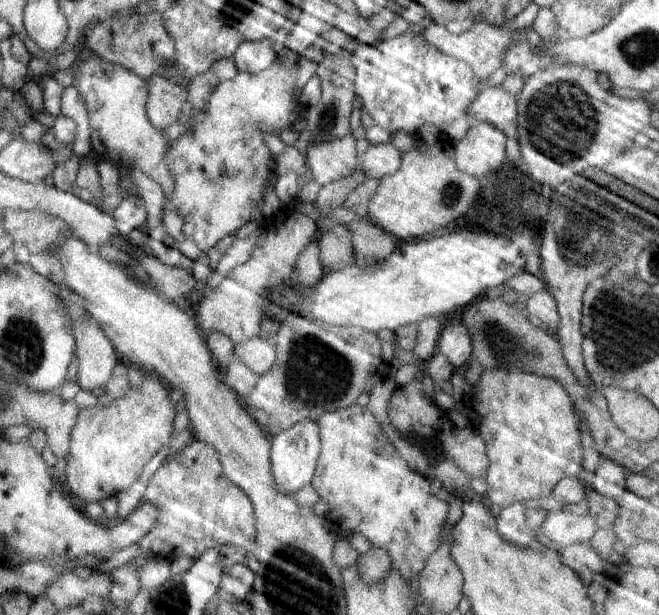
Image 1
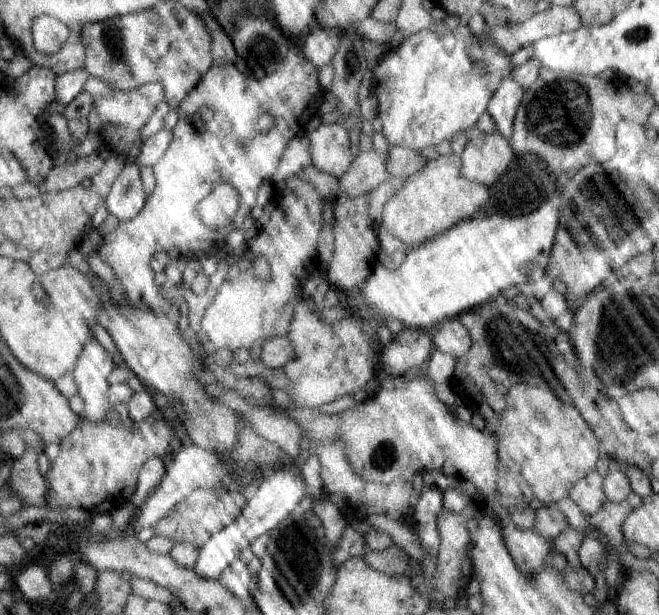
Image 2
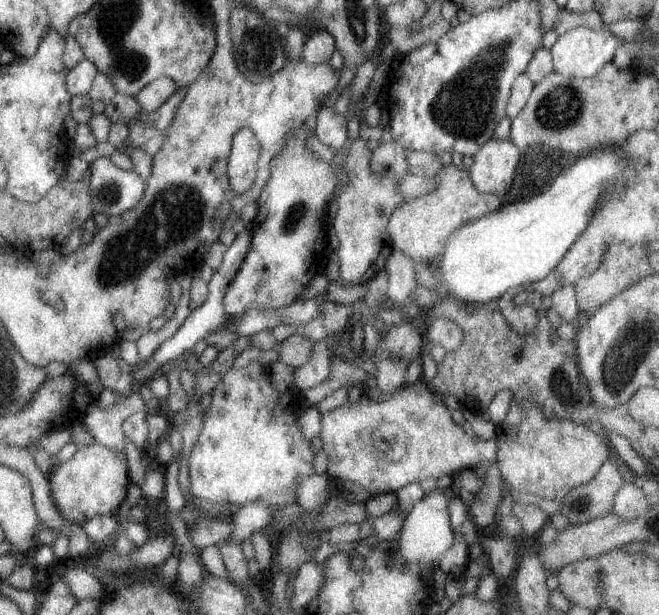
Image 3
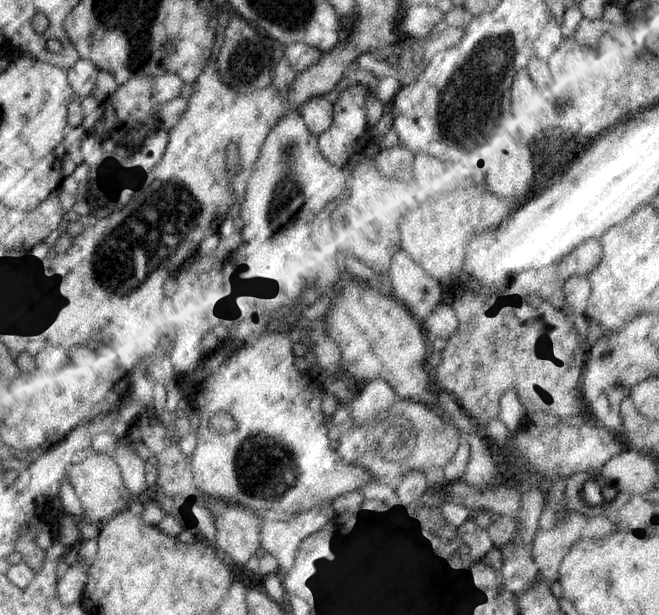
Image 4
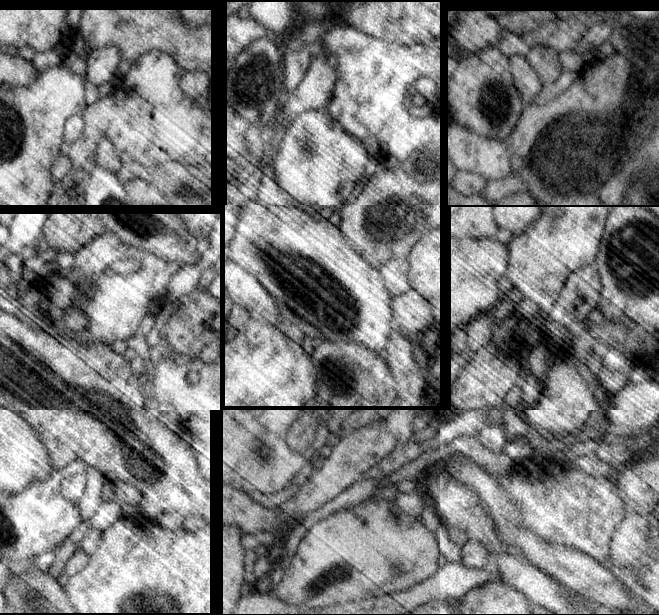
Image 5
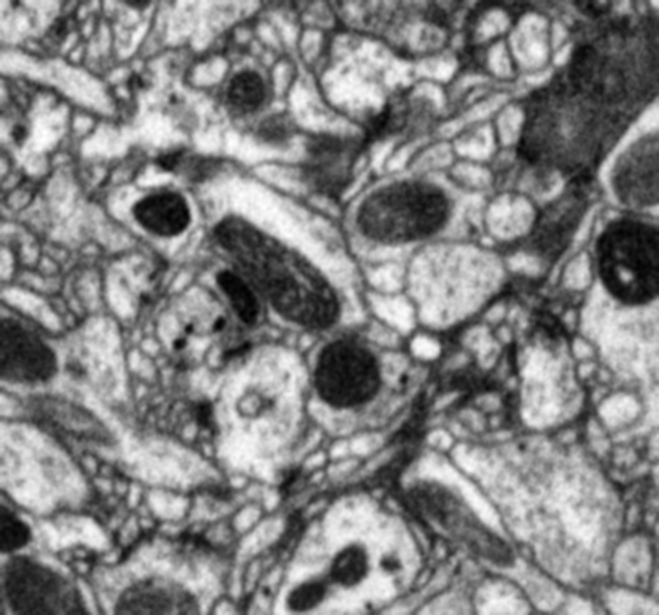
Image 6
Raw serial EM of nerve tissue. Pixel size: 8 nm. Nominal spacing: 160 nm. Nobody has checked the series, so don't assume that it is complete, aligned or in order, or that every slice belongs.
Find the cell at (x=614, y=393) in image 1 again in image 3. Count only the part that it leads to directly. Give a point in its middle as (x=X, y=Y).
(x=650, y=407)

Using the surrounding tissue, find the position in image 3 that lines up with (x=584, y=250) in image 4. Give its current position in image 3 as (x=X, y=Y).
(x=577, y=254)

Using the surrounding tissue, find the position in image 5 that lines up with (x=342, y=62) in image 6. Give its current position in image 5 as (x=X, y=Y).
(x=349, y=64)

